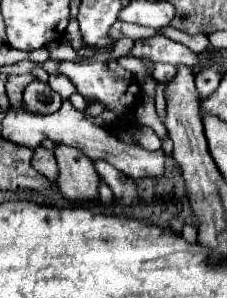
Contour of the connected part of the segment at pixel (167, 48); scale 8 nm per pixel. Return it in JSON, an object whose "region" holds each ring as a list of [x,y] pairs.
{"region":[[[152,36],[136,41],[132,48],[134,58],[148,58],[152,62],[168,62],[174,66],[190,66],[192,70],[200,66],[198,54],[188,50],[184,44],[178,44],[166,36]]]}

